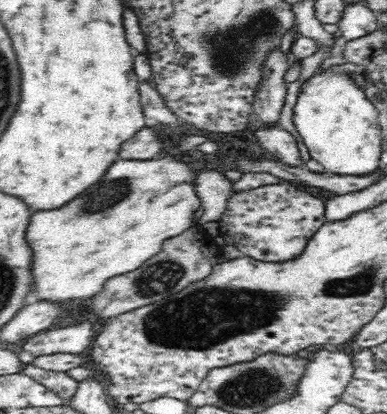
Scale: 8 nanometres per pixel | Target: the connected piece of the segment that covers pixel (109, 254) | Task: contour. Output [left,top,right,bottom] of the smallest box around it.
[25,156,201,302]

